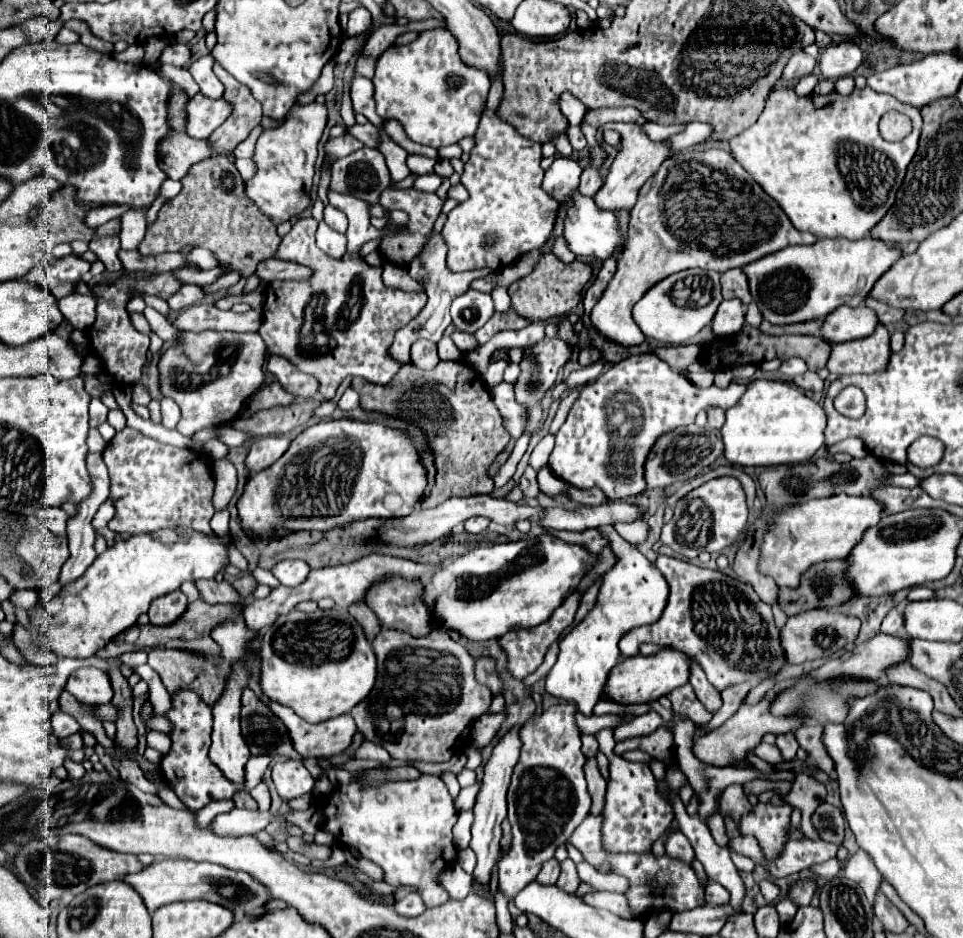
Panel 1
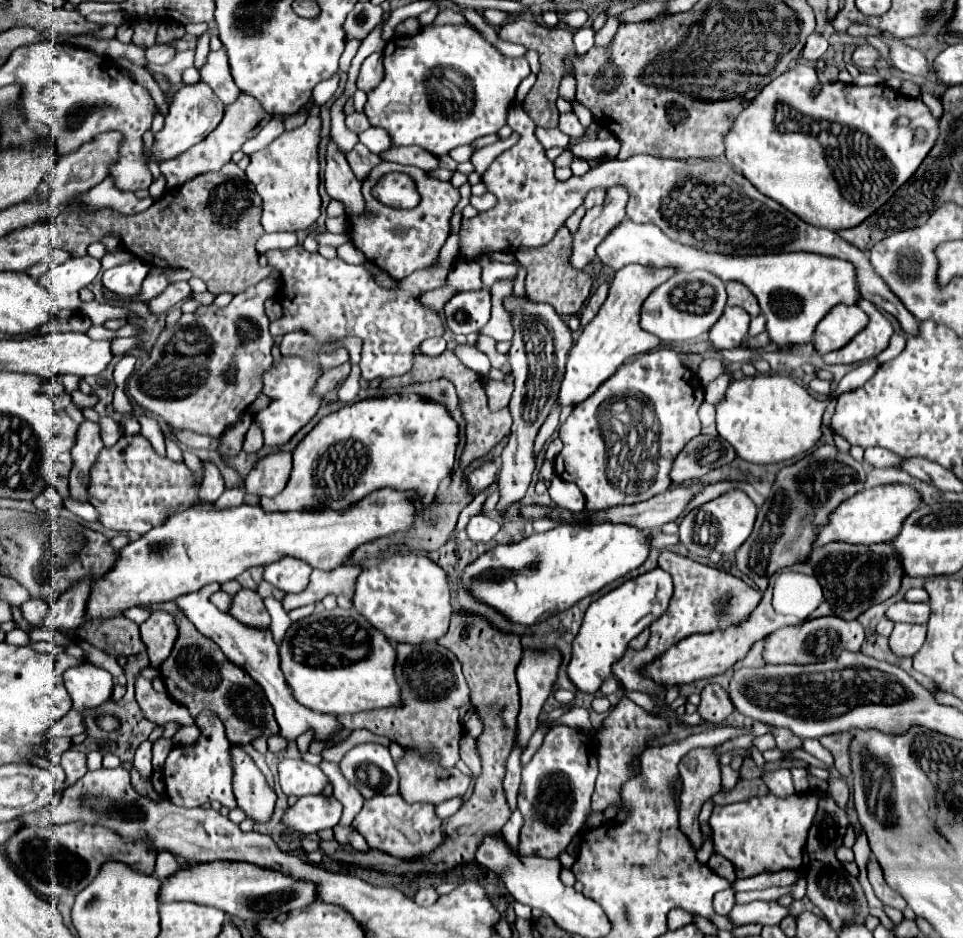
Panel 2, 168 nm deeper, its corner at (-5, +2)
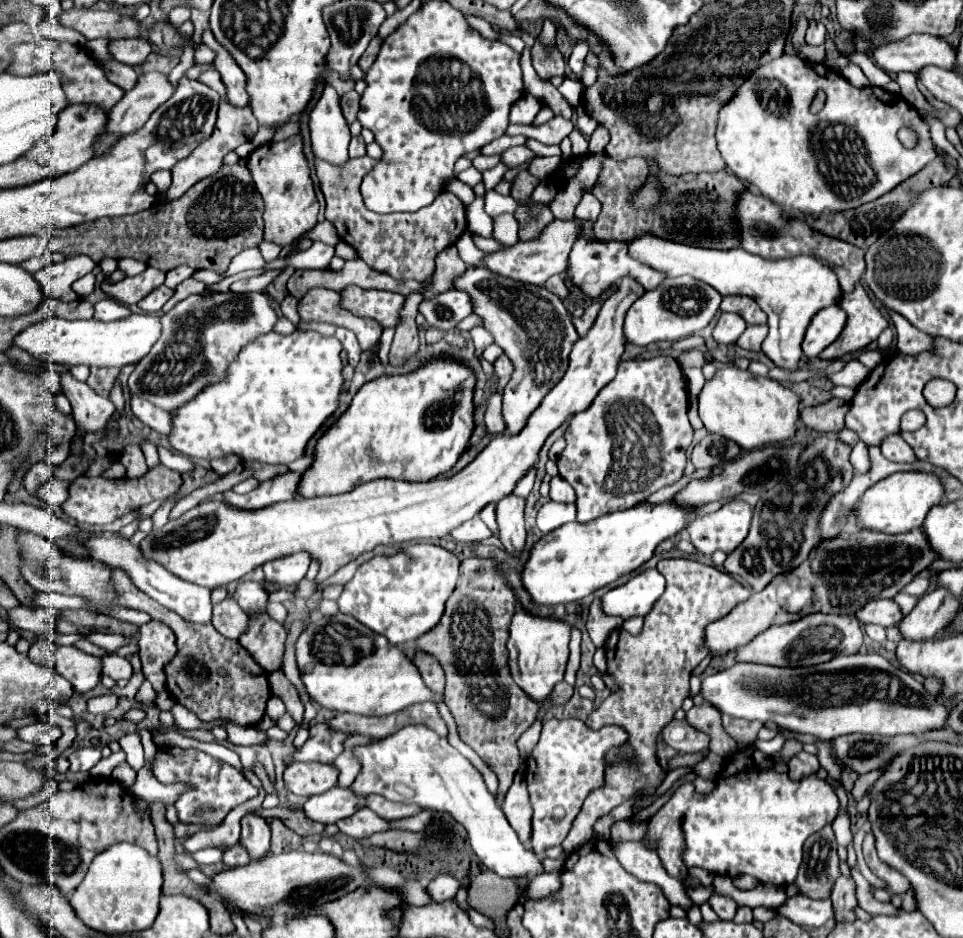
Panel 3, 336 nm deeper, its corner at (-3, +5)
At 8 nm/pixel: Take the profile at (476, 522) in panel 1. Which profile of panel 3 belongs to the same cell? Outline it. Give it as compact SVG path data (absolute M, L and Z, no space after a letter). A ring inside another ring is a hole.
M476 516L476 520L468 520L464 524L460 524L460 528L454 528L450 532L450 536L456 542L464 542L464 544L476 544L482 540L488 540L492 536L492 532L488 530L488 526L480 520L480 516Z

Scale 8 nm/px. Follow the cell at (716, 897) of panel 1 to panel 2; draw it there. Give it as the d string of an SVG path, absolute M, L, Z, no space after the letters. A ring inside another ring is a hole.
M728 887L728 889L724 889L724 891L720 891L716 897L714 897L714 911L718 913L718 915L728 915L730 913L730 909L734 907L734 889L732 887Z

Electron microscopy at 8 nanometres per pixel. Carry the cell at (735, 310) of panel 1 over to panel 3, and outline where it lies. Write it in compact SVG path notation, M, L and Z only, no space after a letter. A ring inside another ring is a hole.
M722 314L714 326L712 338L718 344L734 344L742 336L744 330L746 330L746 324L744 324L744 320L740 320L740 316Z

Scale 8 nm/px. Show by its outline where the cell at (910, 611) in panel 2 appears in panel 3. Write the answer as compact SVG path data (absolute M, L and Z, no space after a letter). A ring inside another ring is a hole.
M872 600L856 612L860 624L878 624L878 626L892 626L902 620L902 612L894 600Z

